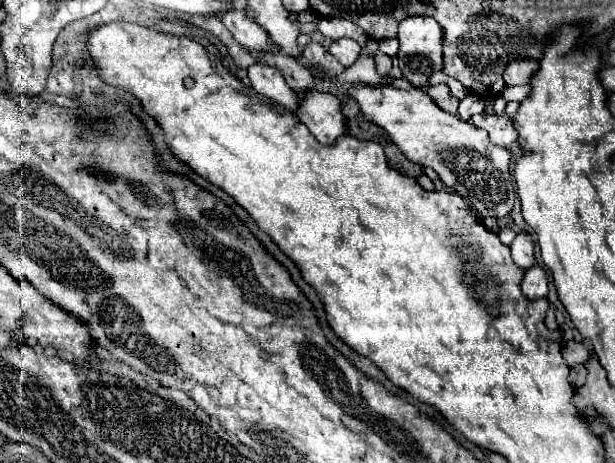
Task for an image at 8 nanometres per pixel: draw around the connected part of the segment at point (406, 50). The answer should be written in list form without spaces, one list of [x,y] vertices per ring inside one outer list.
[[[406,17],[398,25],[398,65],[402,69],[402,77],[416,87],[424,87],[428,77],[442,69],[442,29],[432,17]]]

